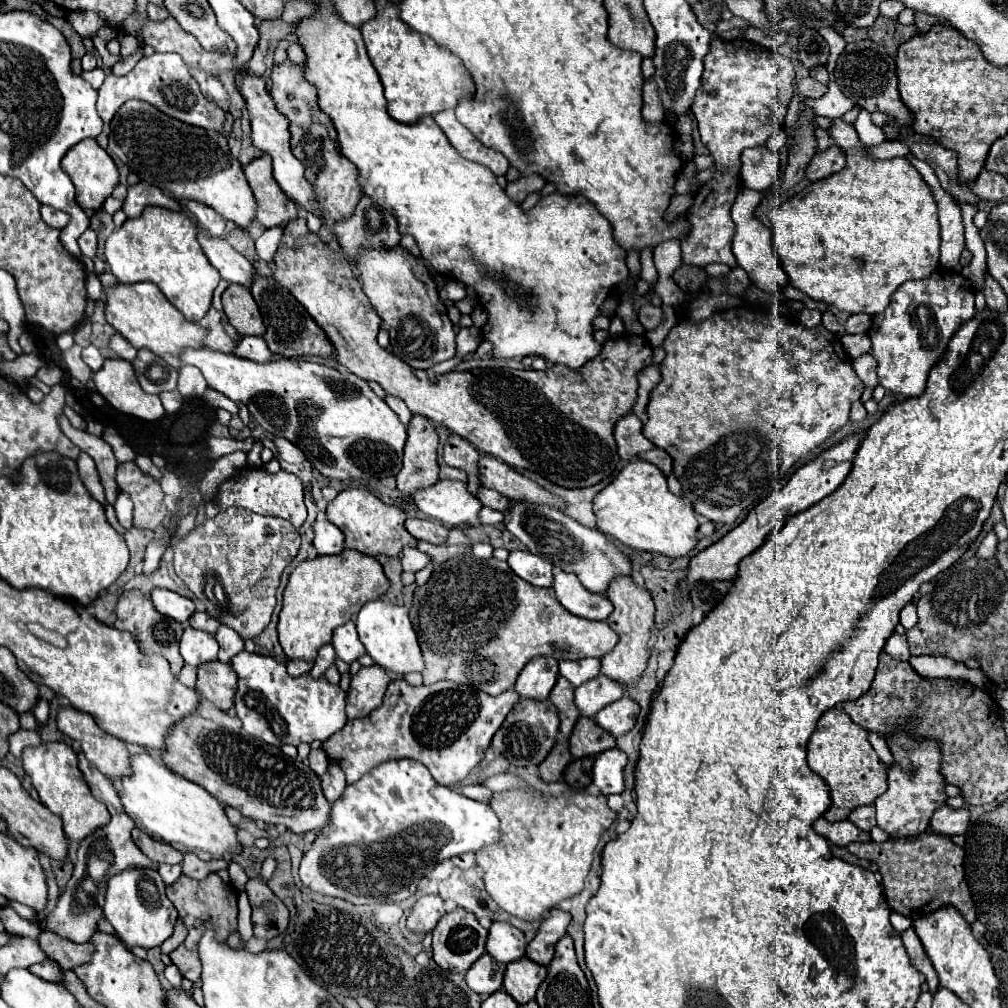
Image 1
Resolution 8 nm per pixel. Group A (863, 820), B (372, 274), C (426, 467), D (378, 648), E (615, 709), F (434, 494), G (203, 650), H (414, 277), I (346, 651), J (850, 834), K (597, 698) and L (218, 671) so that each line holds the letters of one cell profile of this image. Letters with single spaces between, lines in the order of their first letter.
A
B H
C
D
E
F
G
I
J
K
L

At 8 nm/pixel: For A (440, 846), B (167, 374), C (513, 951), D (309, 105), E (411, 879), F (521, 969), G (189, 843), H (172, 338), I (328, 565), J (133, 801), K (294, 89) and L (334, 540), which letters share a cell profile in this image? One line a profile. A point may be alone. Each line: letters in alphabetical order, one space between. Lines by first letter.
A E
B
C
D K
F
G J
H
I
L

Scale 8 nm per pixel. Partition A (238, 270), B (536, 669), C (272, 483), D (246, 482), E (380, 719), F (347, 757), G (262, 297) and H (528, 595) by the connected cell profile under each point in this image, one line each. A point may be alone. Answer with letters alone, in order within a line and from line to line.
A
B
C D
E F
G
H

